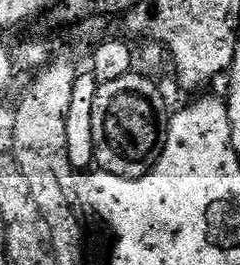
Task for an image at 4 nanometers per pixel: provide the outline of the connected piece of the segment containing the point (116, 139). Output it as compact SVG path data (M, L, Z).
M137 71L125 74L125 78L116 78L114 82L98 85L93 99L93 146L95 147L94 163L109 174L117 174L126 180L139 180L154 166L163 153L165 139L165 116L163 111L167 104L163 101L163 92L155 85L156 81L143 76Z

